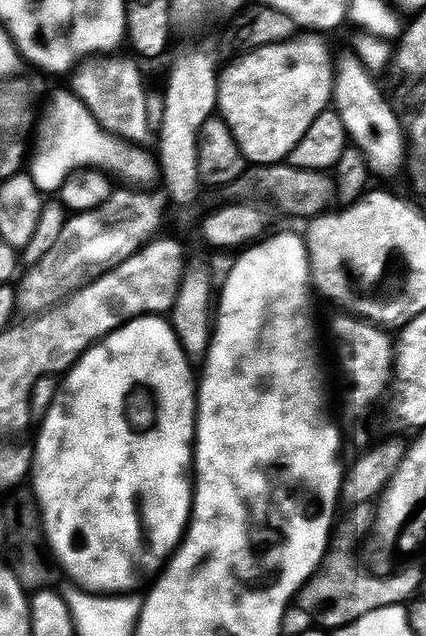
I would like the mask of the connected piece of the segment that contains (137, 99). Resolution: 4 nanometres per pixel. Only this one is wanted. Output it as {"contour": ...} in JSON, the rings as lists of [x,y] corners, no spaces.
{"contour":[[[103,57],[84,64],[71,84],[74,94],[89,107],[102,129],[131,145],[147,145],[151,139],[149,99],[140,69],[127,59]]]}

